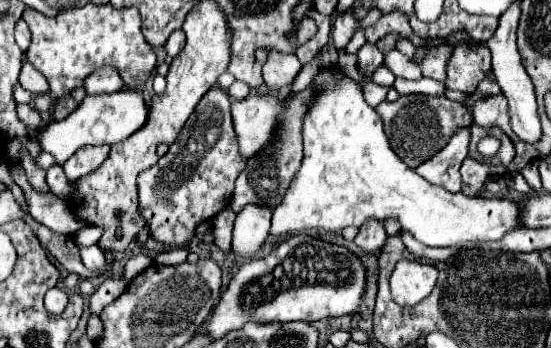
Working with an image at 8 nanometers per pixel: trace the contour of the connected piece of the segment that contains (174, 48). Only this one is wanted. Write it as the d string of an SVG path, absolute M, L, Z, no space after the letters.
M178 29L178 31L174 31L174 33L168 37L168 41L166 41L164 47L166 47L166 51L168 51L170 57L176 57L176 55L182 51L184 43L186 43L186 37L184 37L184 33Z

